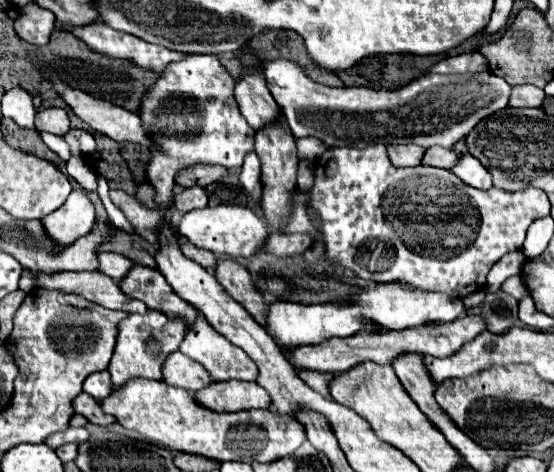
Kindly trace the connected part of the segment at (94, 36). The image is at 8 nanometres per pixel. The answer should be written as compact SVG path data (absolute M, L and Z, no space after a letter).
M94 22L88 26L76 26L70 30L78 40L82 40L90 50L108 56L122 58L138 68L146 68L152 72L162 72L170 62L184 58L184 54L168 50L164 46L148 44L138 36L112 30L102 22Z

